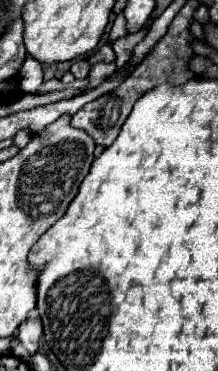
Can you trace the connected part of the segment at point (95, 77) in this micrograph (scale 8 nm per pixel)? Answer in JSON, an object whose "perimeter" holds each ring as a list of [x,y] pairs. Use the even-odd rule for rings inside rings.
{"perimeter":[[[104,62],[94,64],[94,66],[90,68],[90,74],[88,74],[90,86],[96,88],[96,86],[102,84],[106,78],[110,78],[110,76],[114,74],[114,70],[116,70],[116,64],[114,64],[114,62],[112,62],[112,64],[104,64]]]}

